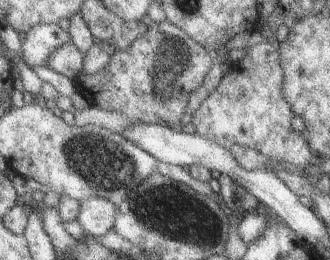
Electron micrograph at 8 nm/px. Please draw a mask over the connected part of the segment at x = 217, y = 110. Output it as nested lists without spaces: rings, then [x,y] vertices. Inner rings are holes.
[[[264,38],[255,45],[249,45],[247,49],[248,52],[243,60],[235,64],[229,63],[228,73],[224,75],[216,89],[210,92],[208,98],[193,112],[191,123],[194,126],[194,134],[227,149],[235,144],[253,148],[266,159],[288,163],[304,171],[310,165],[313,152],[308,141],[298,131],[294,131],[290,125],[294,120],[295,112],[291,104],[284,98],[285,70],[281,65],[280,51]]]

